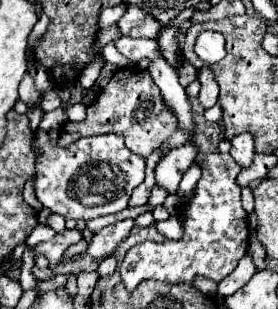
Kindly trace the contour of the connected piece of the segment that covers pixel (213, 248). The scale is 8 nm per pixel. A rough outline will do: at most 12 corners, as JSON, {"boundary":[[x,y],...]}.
{"boundary":[[228,153],[206,155],[180,207],[184,237],[146,241],[120,267],[146,279],[220,283],[250,241]]}

